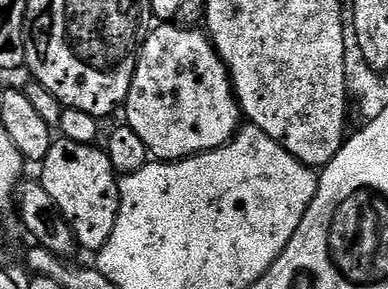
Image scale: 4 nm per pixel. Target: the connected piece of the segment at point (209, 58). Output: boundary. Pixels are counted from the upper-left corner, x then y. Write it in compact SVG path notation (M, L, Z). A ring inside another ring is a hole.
M160 23L152 34L149 32L143 38L140 46L139 54L136 58L136 70L132 76L130 83L130 91L128 98L124 100L122 113L125 113L126 123L134 131L134 135L138 135L138 139L142 139L142 143L146 143L149 154L157 162L161 161L182 161L185 157L194 157L197 153L208 153L212 149L217 149L232 140L236 136L242 125L242 114L240 105L236 102L236 94L232 91L232 78L228 75L228 68L224 66L224 60L216 54L215 47L212 46L211 40L203 32L195 33L192 29L179 29L176 23Z

